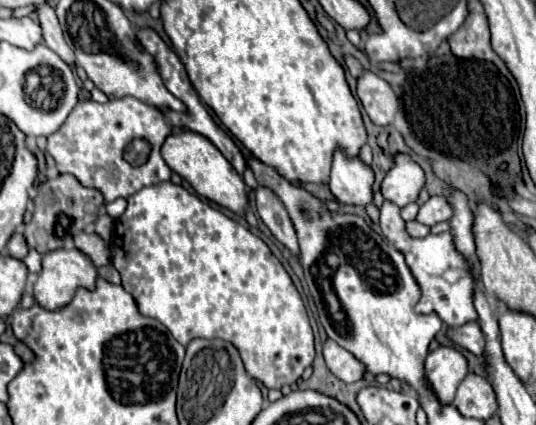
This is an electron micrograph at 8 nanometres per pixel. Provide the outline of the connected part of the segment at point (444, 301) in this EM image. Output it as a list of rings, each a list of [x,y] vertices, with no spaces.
[[[384,201],[380,207],[380,227],[382,233],[388,237],[388,241],[404,253],[408,267],[412,269],[420,289],[422,289],[422,299],[416,305],[418,313],[438,313],[438,317],[450,325],[464,325],[468,321],[476,319],[476,309],[472,303],[472,287],[474,287],[474,277],[464,261],[464,257],[454,249],[454,241],[450,233],[440,233],[440,235],[428,235],[424,239],[412,239],[406,229],[404,229],[404,219],[400,217],[400,207],[394,203]]]

